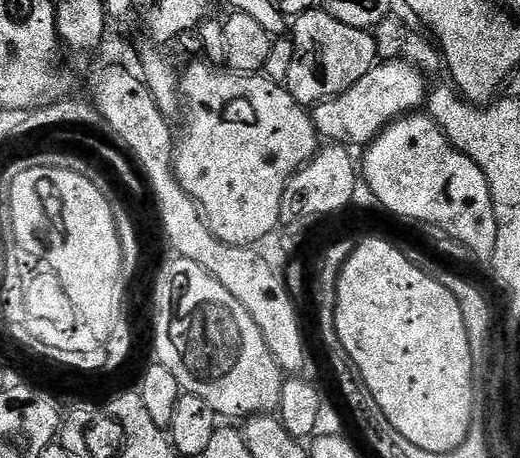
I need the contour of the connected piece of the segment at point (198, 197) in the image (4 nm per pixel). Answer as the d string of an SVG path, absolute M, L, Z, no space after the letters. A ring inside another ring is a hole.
M199 60L188 70L185 68L180 79L186 112L184 130L181 133L179 130L174 145L176 177L180 186L196 200L210 231L222 243L252 247L260 243L256 241L271 238L277 232L284 189L291 177L316 156L318 134L309 110L298 104L281 82L255 73L234 73Z

